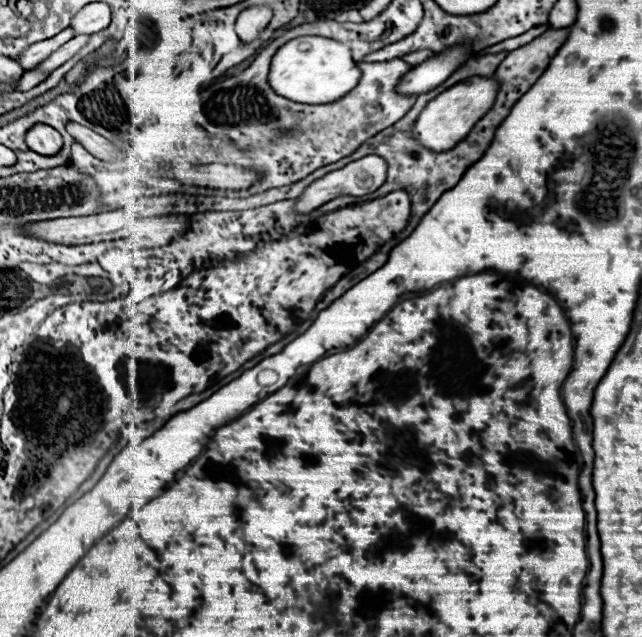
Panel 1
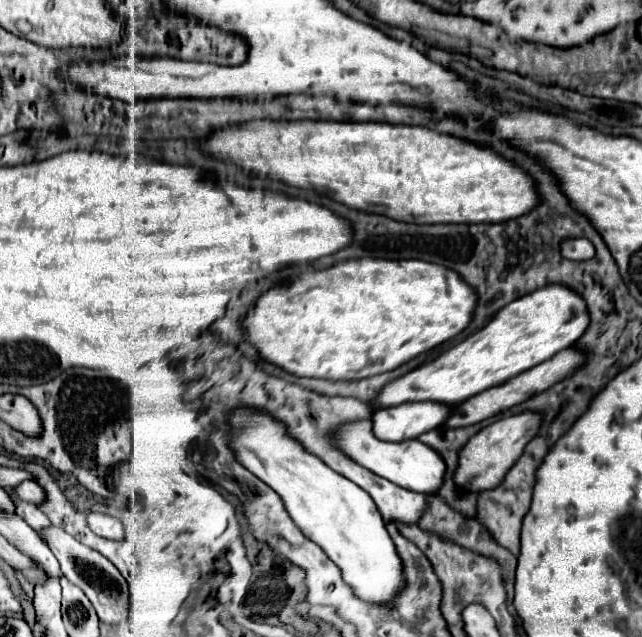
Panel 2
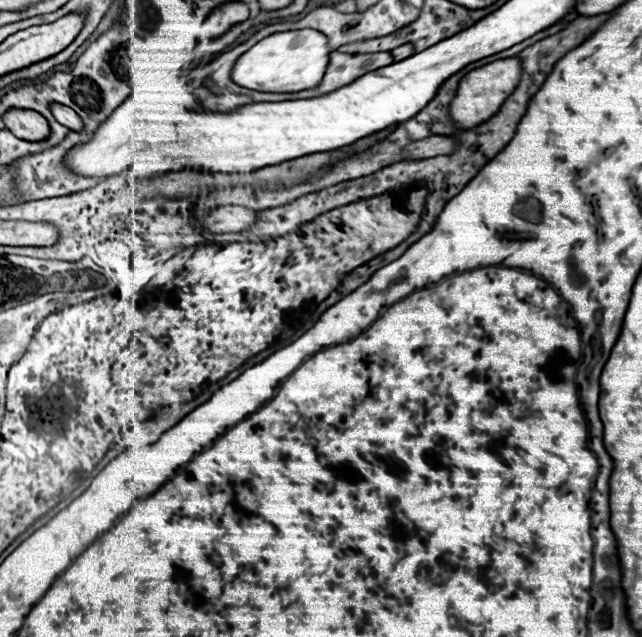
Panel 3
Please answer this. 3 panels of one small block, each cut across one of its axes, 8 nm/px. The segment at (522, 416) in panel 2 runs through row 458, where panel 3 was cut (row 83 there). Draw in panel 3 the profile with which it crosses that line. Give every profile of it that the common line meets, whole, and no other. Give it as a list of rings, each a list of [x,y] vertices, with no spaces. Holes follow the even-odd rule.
[[[504,58],[504,60],[496,60],[490,62],[482,68],[476,68],[472,72],[468,72],[460,84],[458,90],[450,102],[450,116],[452,122],[458,130],[468,130],[474,126],[480,126],[482,122],[490,120],[502,106],[502,102],[510,96],[510,92],[514,92],[514,88],[520,82],[520,60],[518,58]]]

